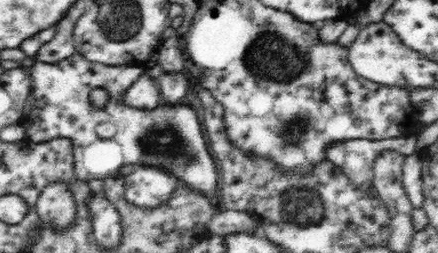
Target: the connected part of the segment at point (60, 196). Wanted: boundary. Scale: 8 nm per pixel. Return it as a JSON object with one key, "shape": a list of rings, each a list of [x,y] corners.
{"shape":[[[65,182],[46,185],[36,201],[36,213],[42,224],[52,229],[67,229],[77,215],[69,186]]]}

